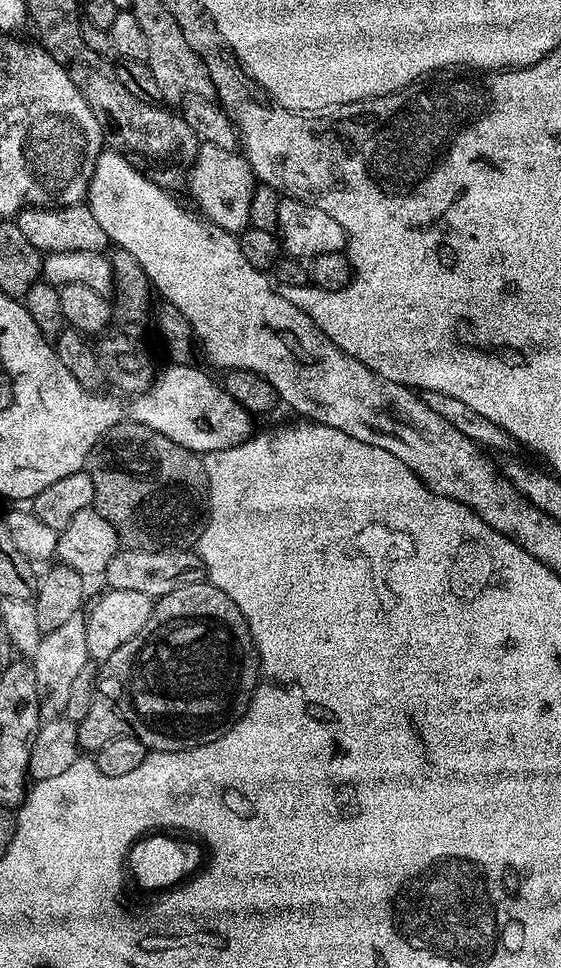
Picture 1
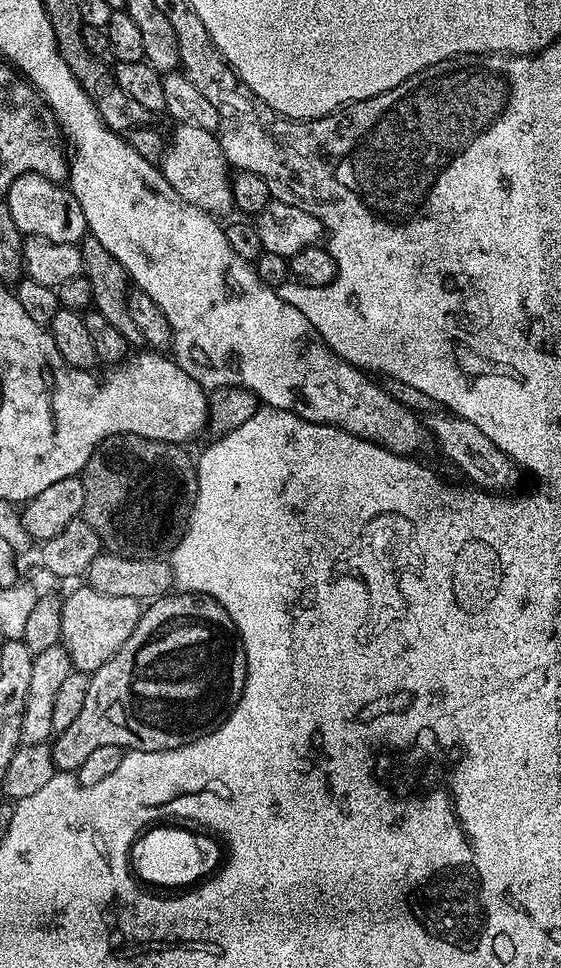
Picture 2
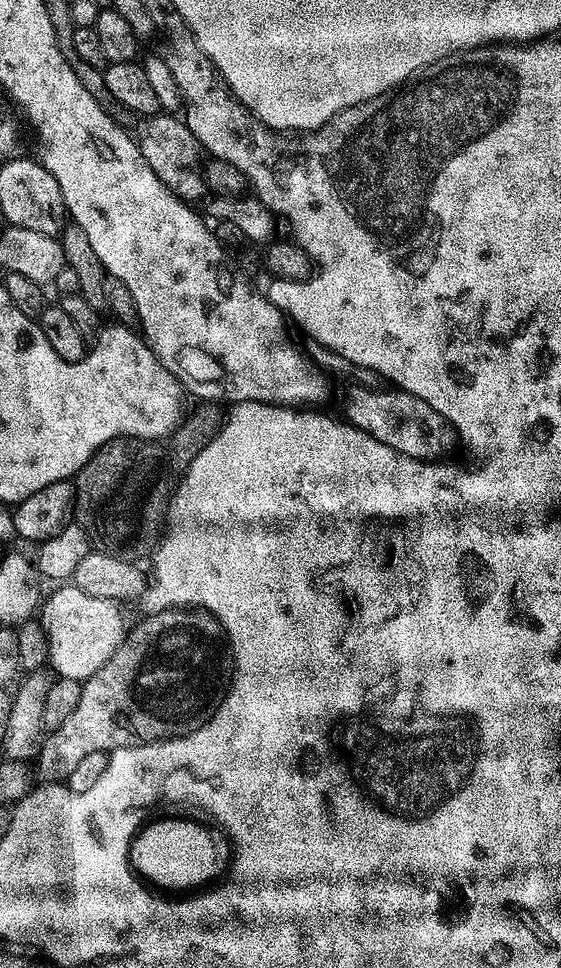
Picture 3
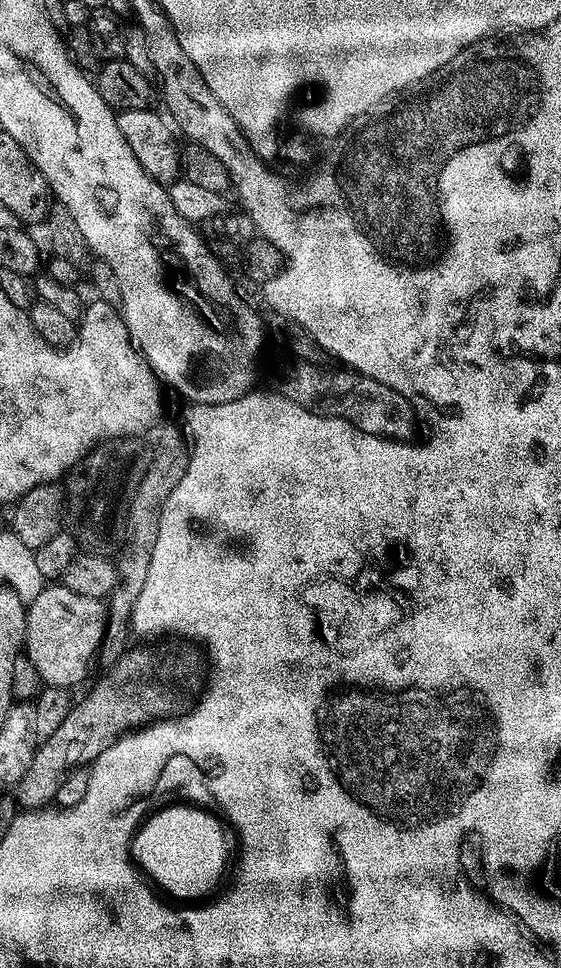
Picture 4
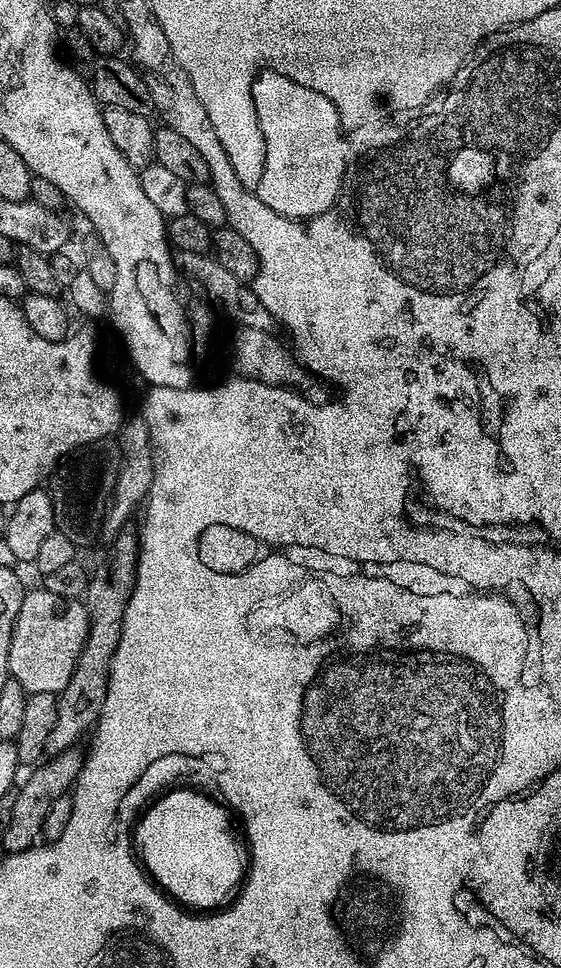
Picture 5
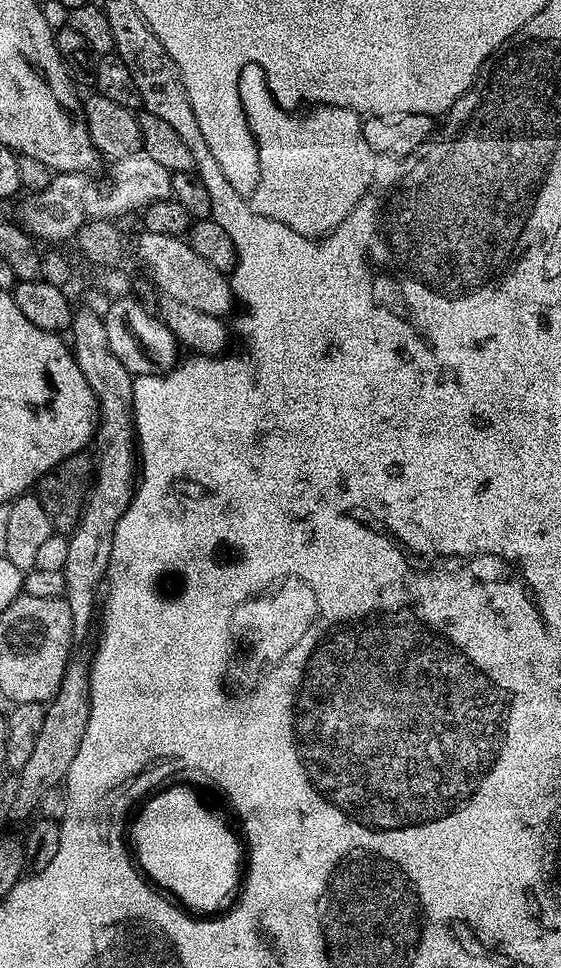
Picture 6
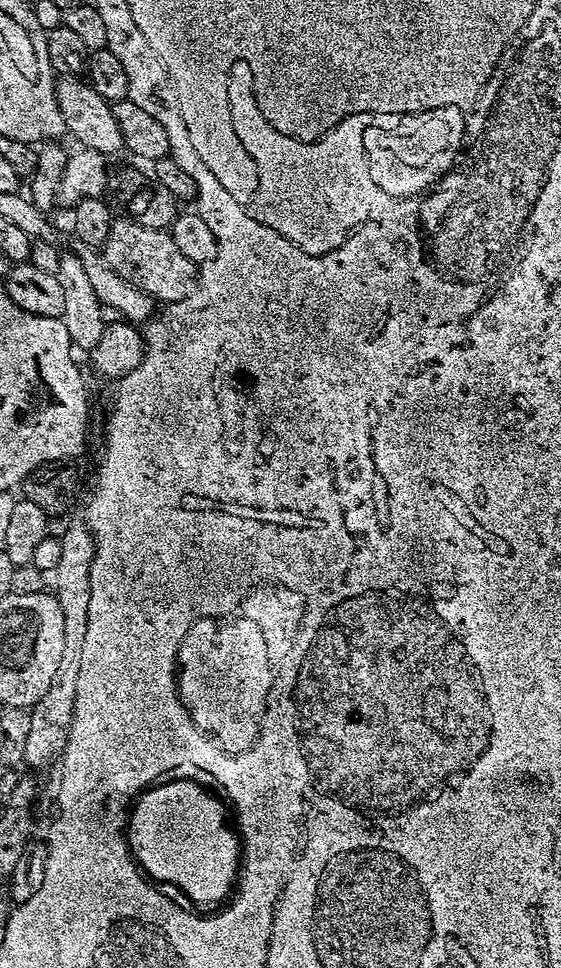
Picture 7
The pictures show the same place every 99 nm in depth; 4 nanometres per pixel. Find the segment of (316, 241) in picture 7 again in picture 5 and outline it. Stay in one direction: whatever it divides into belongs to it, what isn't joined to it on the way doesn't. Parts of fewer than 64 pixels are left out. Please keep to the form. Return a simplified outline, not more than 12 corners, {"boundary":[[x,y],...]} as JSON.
{"boundary":[[277,72],[250,91],[266,170],[254,190],[301,222],[331,211],[345,140],[305,138],[307,96]]}

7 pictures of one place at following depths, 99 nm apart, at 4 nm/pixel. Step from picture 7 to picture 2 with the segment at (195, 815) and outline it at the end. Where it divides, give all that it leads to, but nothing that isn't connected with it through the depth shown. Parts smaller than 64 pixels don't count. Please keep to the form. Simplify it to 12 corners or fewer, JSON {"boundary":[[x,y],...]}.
{"boundary":[[152,826],[130,849],[143,883],[184,890],[217,871],[222,848],[188,826]]}

